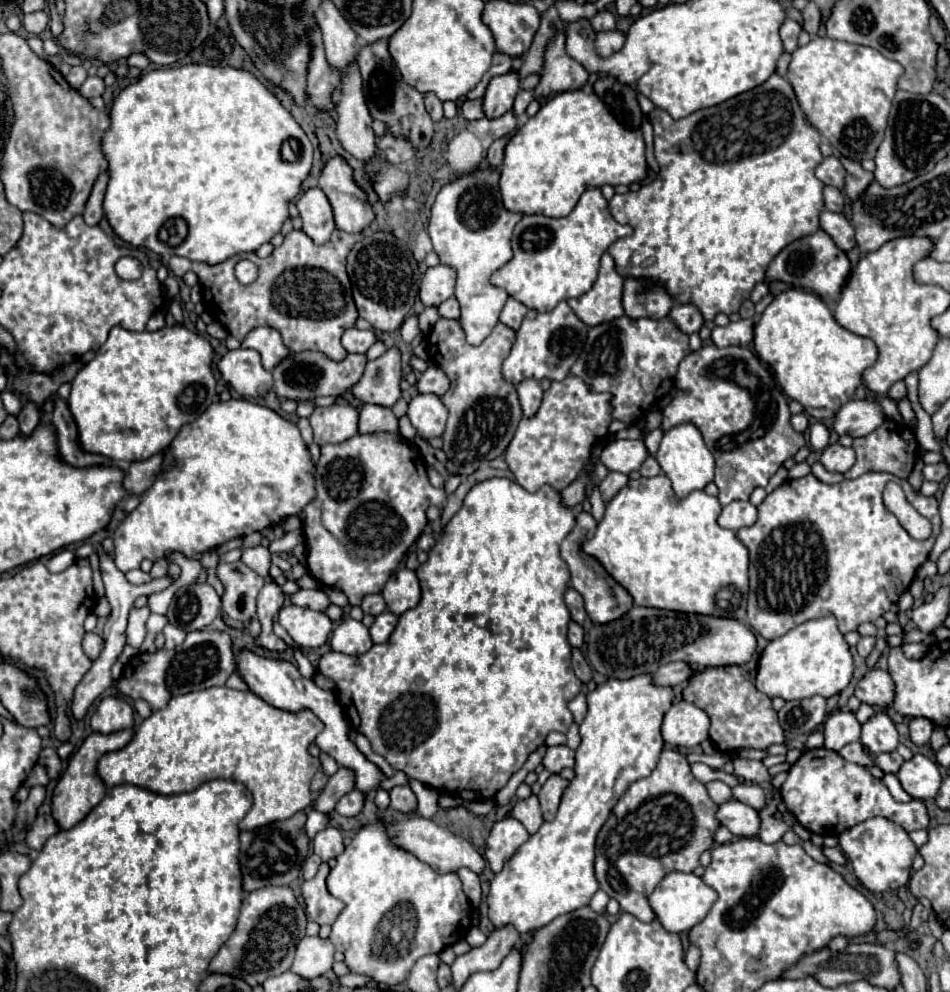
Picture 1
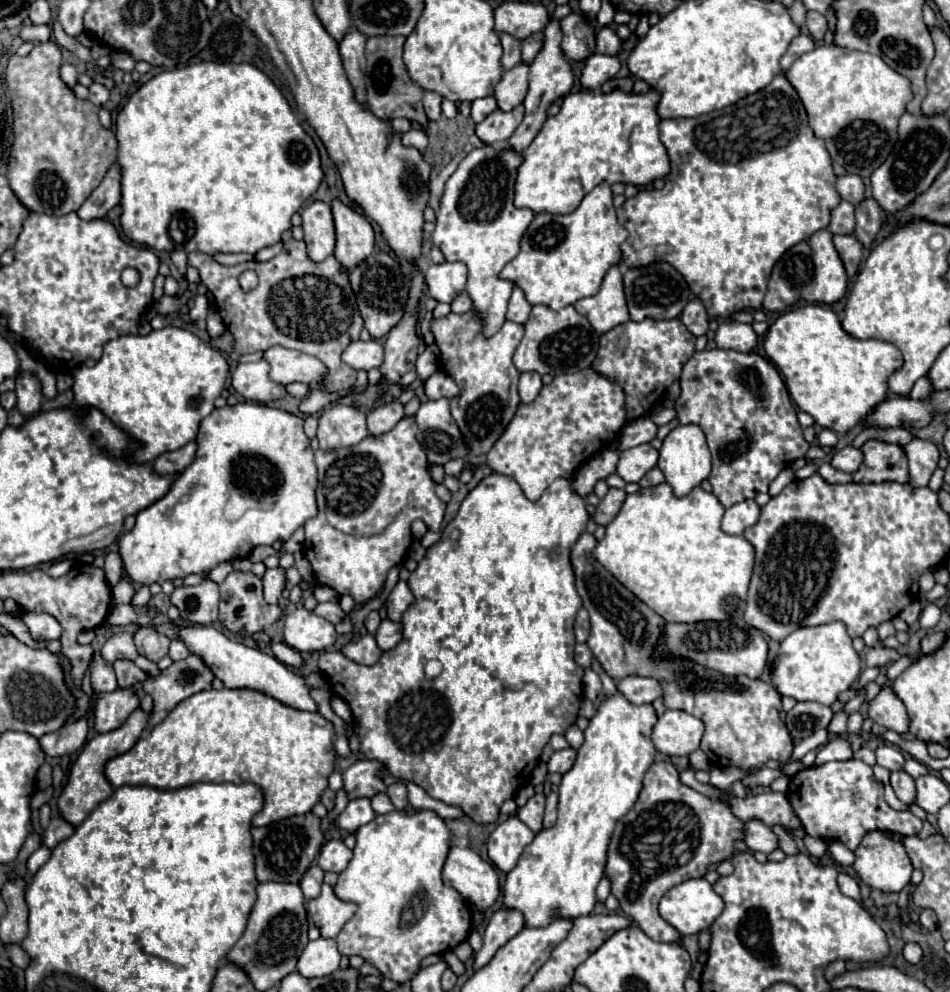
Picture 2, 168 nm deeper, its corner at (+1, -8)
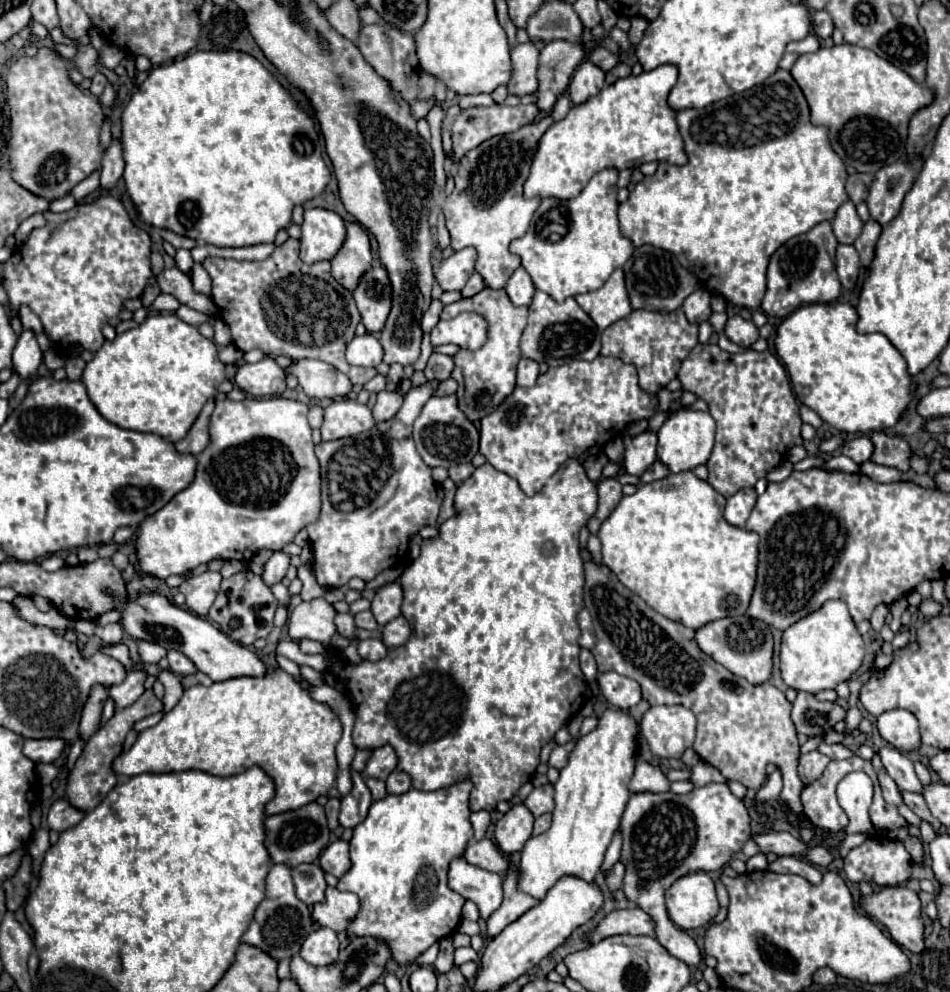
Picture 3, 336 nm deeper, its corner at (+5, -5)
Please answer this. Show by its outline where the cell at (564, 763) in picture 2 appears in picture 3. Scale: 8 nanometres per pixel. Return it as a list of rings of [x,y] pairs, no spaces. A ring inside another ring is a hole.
[[[573,740],[567,742],[567,744],[559,744],[559,746],[555,746],[553,752],[551,752],[551,758],[549,758],[549,766],[561,770],[561,768],[567,764],[569,754],[571,754],[573,748],[575,748],[575,742],[573,742]]]

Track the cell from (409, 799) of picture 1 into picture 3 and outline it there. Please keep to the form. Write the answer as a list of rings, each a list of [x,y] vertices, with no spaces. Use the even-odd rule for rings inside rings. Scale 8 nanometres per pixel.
[[[395,768],[395,770],[389,774],[389,778],[385,780],[385,784],[387,784],[387,792],[389,792],[389,794],[403,794],[403,792],[407,792],[407,790],[411,788],[411,778],[409,778],[409,774],[405,774],[403,770]]]

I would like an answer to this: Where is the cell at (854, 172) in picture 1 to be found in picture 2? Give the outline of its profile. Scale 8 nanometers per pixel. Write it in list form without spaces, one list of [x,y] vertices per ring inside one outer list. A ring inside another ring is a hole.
[[[873,197],[863,199],[859,205],[855,205],[855,237],[869,247],[877,235],[877,231],[883,225],[883,209],[877,205]]]

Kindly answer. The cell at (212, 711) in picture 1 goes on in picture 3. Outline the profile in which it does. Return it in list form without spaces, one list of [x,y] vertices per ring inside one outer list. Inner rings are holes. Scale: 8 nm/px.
[[[271,666],[263,676],[239,676],[211,686],[195,684],[159,724],[139,734],[129,752],[115,758],[113,770],[121,776],[181,770],[233,776],[257,764],[275,780],[275,798],[265,806],[267,816],[297,810],[335,784],[335,746],[343,730],[331,706],[315,702],[309,688],[305,678],[295,680]]]

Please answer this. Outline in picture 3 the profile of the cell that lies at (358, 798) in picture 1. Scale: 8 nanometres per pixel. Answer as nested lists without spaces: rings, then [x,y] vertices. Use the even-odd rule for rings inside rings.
[[[353,772],[353,790],[341,798],[339,824],[343,828],[355,828],[357,824],[361,824],[367,816],[371,802],[373,802],[373,798],[371,798],[367,784],[363,782],[361,774]]]

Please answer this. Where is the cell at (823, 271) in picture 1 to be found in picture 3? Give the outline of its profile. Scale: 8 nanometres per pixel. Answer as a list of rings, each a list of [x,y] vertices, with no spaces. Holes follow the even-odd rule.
[[[821,222],[805,234],[787,240],[775,250],[767,268],[767,292],[761,302],[761,310],[767,316],[785,318],[803,304],[835,302],[841,294],[841,282],[835,272],[835,248],[837,238],[831,230],[831,222]]]

